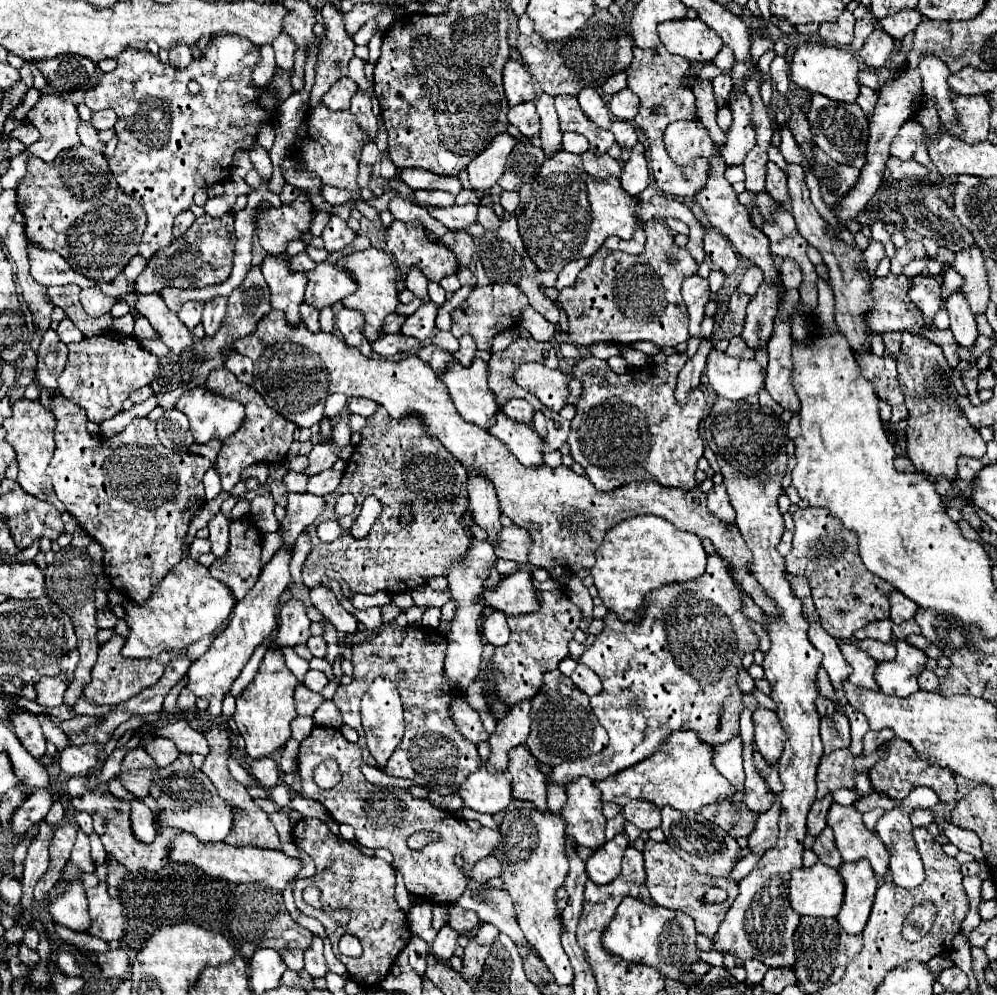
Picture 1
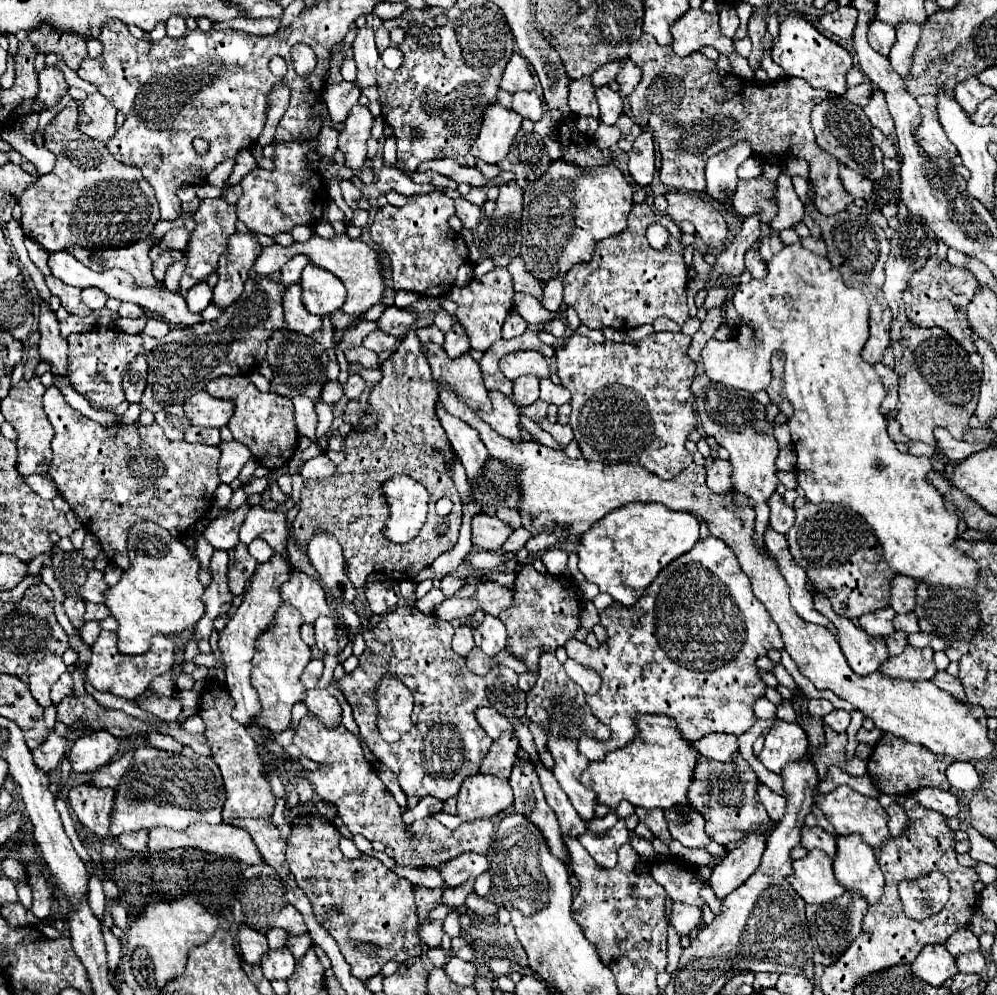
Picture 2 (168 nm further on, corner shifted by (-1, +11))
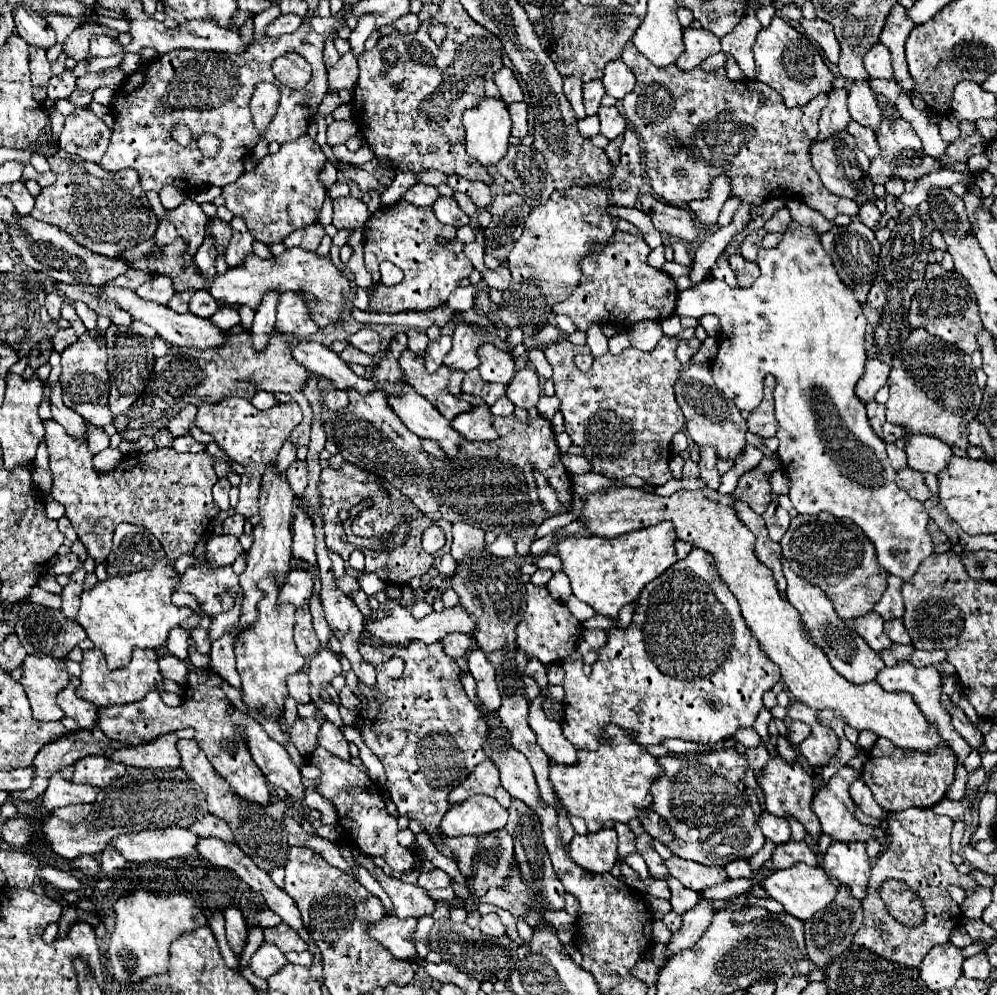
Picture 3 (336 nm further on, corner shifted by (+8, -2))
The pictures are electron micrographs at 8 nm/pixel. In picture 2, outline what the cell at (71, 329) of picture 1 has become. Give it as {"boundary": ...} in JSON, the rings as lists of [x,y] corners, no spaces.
{"boundary":[[[106,307],[99,310],[92,311],[93,314],[87,316],[87,318],[79,318],[79,316],[67,316],[65,320],[61,320],[61,334],[67,338],[71,332],[87,332],[95,326],[95,319],[102,316],[109,316],[113,320],[119,319],[119,313],[113,312]]]}

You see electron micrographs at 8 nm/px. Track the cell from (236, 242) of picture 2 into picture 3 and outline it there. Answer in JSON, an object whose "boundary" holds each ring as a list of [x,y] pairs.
{"boundary":[[[234,215],[230,225],[232,225],[234,231],[232,231],[232,239],[226,247],[226,263],[228,263],[228,267],[236,267],[236,265],[242,263],[244,255],[252,253],[252,241],[254,239],[252,239],[252,235],[250,235],[242,217]]]}

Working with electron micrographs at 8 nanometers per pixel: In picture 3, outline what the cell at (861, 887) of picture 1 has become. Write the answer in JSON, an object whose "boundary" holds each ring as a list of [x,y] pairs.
{"boundary":[[[834,841],[824,853],[822,867],[830,877],[836,877],[840,883],[848,885],[856,899],[862,899],[862,895],[866,895],[866,885],[870,879],[870,861],[866,855],[866,843]]]}

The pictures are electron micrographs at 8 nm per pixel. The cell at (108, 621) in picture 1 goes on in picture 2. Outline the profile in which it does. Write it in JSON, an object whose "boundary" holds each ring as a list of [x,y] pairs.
{"boundary":[[[87,602],[87,612],[85,612],[85,620],[103,620],[107,618],[111,612],[105,608],[105,604],[93,604]]]}

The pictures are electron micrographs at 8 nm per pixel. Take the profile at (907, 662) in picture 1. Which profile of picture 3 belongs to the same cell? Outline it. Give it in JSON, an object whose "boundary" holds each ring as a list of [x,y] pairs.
{"boundary":[[[902,661],[902,663],[894,665],[894,667],[884,667],[884,669],[878,673],[876,681],[880,683],[882,689],[886,689],[886,691],[890,691],[890,693],[898,693],[898,691],[910,693],[910,695],[914,697],[914,701],[920,705],[920,709],[922,709],[922,713],[926,715],[926,719],[934,719],[934,725],[938,727],[938,735],[942,735],[942,739],[946,739],[946,743],[950,743],[950,749],[954,751],[958,763],[960,763],[960,765],[964,763],[964,759],[970,755],[972,749],[970,749],[970,745],[958,735],[958,731],[954,731],[952,721],[950,721],[950,715],[942,709],[942,705],[940,705],[940,701],[938,701],[938,699],[940,699],[940,675],[938,675],[938,671],[936,671],[934,667],[922,667],[922,669],[918,669],[918,667],[914,667],[910,661]]]}

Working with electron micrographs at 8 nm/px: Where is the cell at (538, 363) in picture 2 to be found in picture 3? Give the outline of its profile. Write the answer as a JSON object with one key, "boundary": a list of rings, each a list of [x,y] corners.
{"boundary":[[[486,343],[478,349],[480,359],[480,375],[488,383],[504,383],[508,385],[516,373],[516,365],[510,353],[494,347],[492,343]]]}

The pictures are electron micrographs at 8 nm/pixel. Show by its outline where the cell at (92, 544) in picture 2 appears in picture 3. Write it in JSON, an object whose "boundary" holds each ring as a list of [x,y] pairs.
{"boundary":[[[74,569],[70,575],[70,583],[62,589],[62,609],[60,611],[68,619],[74,619],[74,615],[78,613],[80,593],[84,591],[84,577],[86,577],[84,569]]]}

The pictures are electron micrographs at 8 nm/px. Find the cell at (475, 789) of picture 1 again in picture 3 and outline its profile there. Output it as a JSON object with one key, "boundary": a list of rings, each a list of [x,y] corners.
{"boundary":[[[474,795],[462,805],[454,805],[442,819],[440,831],[446,837],[484,835],[506,825],[508,811],[488,795]]]}

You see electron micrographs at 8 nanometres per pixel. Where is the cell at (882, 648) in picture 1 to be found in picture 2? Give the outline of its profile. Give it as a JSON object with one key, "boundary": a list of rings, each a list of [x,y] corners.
{"boundary":[[[897,630],[895,634],[891,634],[891,638],[883,638],[885,644],[887,644],[887,650],[889,650],[889,656],[897,656],[905,650],[907,646],[907,634],[903,630]]]}

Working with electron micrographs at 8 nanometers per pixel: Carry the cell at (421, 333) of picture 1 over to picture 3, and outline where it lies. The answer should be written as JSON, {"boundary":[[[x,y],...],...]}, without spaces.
{"boundary":[[[368,327],[360,329],[354,335],[348,335],[346,343],[360,349],[362,353],[368,353],[368,355],[376,355],[380,351],[380,335]]]}

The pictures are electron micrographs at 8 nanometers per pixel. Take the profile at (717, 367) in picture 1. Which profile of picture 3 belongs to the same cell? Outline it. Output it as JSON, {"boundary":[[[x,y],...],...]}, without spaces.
{"boundary":[[[796,227],[796,229],[788,229],[782,233],[782,241],[772,247],[772,249],[760,249],[758,251],[758,257],[756,257],[756,265],[760,267],[760,277],[746,289],[740,289],[740,287],[730,287],[726,285],[724,281],[718,281],[718,279],[710,279],[710,281],[702,281],[698,283],[696,287],[688,289],[688,291],[680,291],[678,293],[678,303],[676,303],[676,313],[678,315],[688,315],[688,317],[700,317],[700,315],[706,315],[706,313],[714,313],[720,317],[720,323],[722,323],[722,333],[726,337],[720,337],[718,339],[718,355],[714,357],[712,361],[712,373],[714,373],[714,381],[716,381],[716,387],[736,403],[738,409],[750,409],[750,407],[756,407],[760,405],[760,387],[764,383],[764,377],[768,373],[774,375],[776,379],[776,389],[774,389],[774,399],[776,399],[776,419],[778,419],[778,431],[780,435],[778,441],[780,441],[780,447],[778,447],[778,455],[780,455],[780,461],[782,465],[786,467],[786,473],[788,473],[788,479],[790,479],[790,499],[792,499],[792,505],[798,513],[820,513],[820,511],[828,511],[832,513],[834,517],[846,517],[846,519],[852,519],[868,537],[870,541],[874,543],[876,547],[876,555],[878,555],[878,563],[890,573],[890,575],[896,575],[896,577],[902,577],[904,581],[910,579],[910,575],[916,573],[918,565],[934,553],[934,543],[930,539],[930,533],[926,529],[928,525],[928,513],[924,511],[924,505],[918,503],[916,499],[912,499],[910,495],[906,495],[906,491],[898,489],[896,483],[894,483],[894,477],[896,477],[896,471],[892,469],[890,461],[888,461],[888,455],[886,455],[886,449],[884,449],[884,441],[872,431],[870,423],[868,423],[868,417],[866,417],[866,405],[862,405],[862,401],[856,397],[854,393],[854,387],[860,379],[860,375],[864,373],[864,361],[866,361],[866,355],[864,355],[864,327],[866,327],[866,317],[862,313],[862,305],[860,301],[852,295],[852,291],[842,283],[842,279],[838,277],[836,273],[836,267],[832,263],[832,259],[826,255],[826,251],[822,249],[820,245],[820,233],[816,233],[816,229],[812,227]]]}

